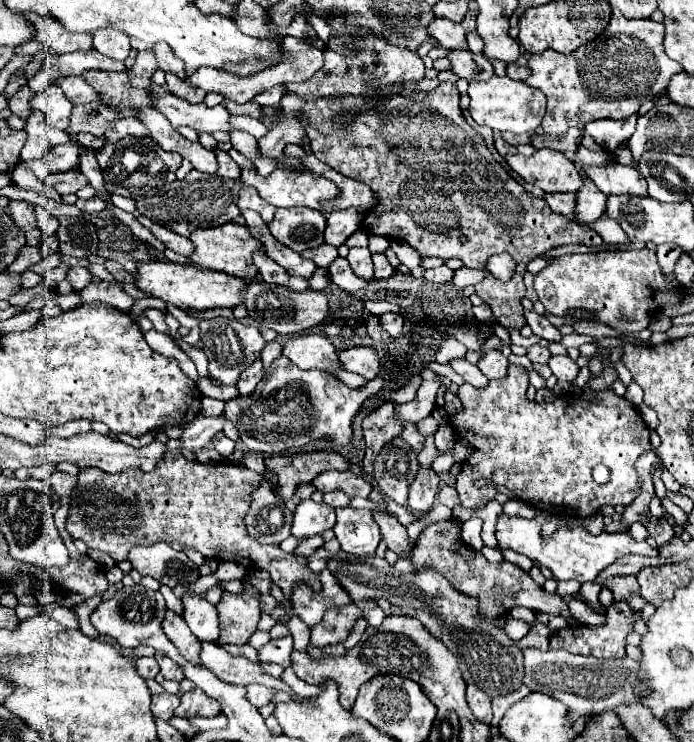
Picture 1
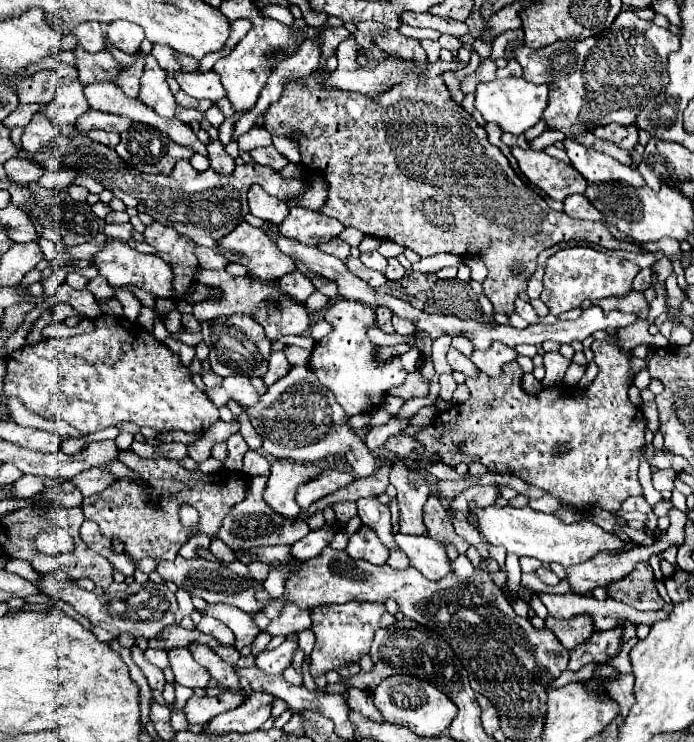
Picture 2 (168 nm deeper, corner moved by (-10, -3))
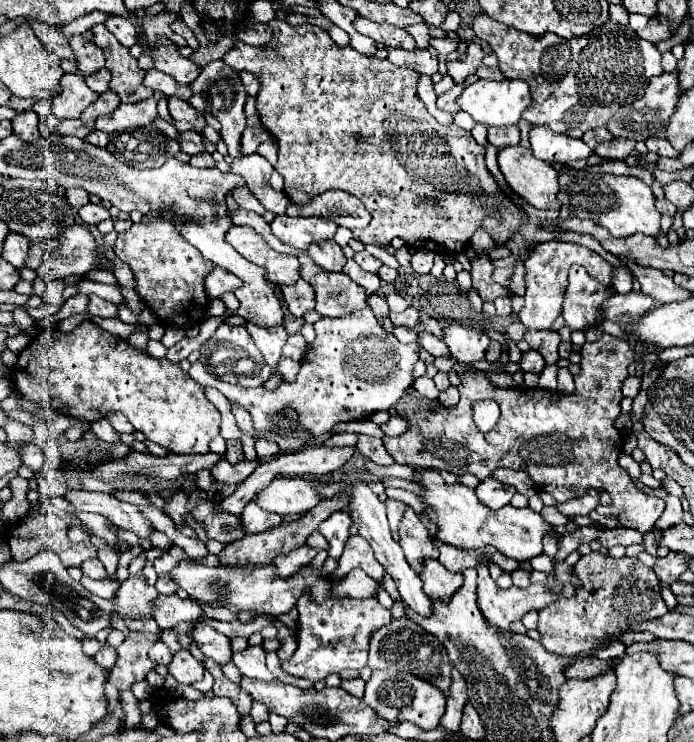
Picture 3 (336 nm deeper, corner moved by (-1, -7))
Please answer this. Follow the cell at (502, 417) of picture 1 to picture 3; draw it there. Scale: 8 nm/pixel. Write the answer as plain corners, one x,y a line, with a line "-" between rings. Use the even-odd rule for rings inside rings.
603,334
593,344
583,344
581,348
581,372
573,378
575,380
575,392
573,394
557,394
541,388
497,388
493,386
481,372
475,374
463,374
461,376
461,400
453,408
445,408
437,404
437,410
427,410
427,404
423,404
423,422
415,420
411,414
409,428
405,434
397,438
383,438
385,450
393,456
397,464
407,464
413,468
437,468
447,470
453,474
473,474
479,480
485,480
493,474
495,468
513,468
513,470
525,470
531,480
542,491
549,492
559,502
567,502
569,498
583,496
590,488
607,490
611,498
611,512
615,508
615,514
619,518
619,526
635,528
639,532
649,532
661,512
665,510
665,502
661,498
649,498
643,492
639,492
629,474
617,464
617,456
623,446
623,436
613,428
613,422
621,414
621,386
625,378
629,376
627,368
635,360
635,352
629,348
627,342
621,342
619,338
613,338
609,334
-
481,400
495,400
501,408
501,418
497,426
483,434
473,422
471,408
475,402

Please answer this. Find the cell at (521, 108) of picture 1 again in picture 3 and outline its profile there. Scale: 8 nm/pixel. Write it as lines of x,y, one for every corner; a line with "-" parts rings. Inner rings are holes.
479,78
473,84
467,84
461,96
457,98
457,104
461,106
463,112
471,114
475,122
481,122
485,126
507,126
507,124
517,124
521,120
521,114
525,108
531,106
531,94
529,94
529,84
523,80
483,80

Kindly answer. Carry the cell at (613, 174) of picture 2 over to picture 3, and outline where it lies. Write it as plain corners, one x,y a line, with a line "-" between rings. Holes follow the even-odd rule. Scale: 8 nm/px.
531,126
529,142
533,154
545,162
581,160
593,152
583,140
575,140
565,134
555,134
547,126

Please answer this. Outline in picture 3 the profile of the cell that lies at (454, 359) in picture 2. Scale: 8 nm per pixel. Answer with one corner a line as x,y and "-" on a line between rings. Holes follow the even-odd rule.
423,332
423,334
419,334
419,344
421,344
421,336
423,336
423,350
427,350
429,354
433,354
435,358
439,358
439,356
449,356
447,346
445,346
445,342
443,342
441,338
437,338
435,334

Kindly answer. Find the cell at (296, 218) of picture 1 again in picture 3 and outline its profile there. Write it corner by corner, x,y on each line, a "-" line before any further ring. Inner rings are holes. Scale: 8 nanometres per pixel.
285,214
275,216
271,222
273,234
287,246
307,250
311,242
321,242
321,240
331,240
337,224
319,216
311,218
289,218

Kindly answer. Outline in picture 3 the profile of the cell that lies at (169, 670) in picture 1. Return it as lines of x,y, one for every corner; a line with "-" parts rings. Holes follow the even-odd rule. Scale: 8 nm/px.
187,650
177,652
169,664
169,674
175,676
179,684
191,684
191,682
203,680
203,672
205,672
203,664
195,660

